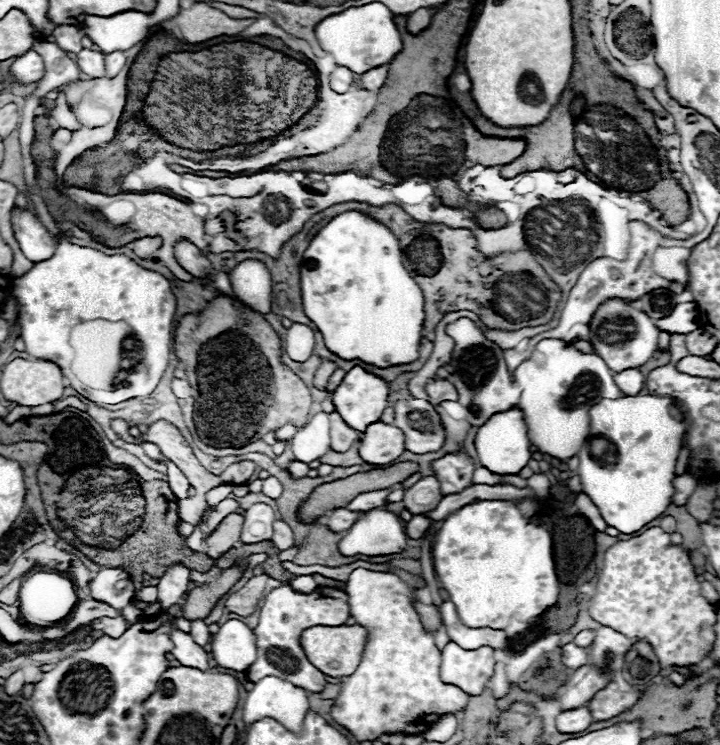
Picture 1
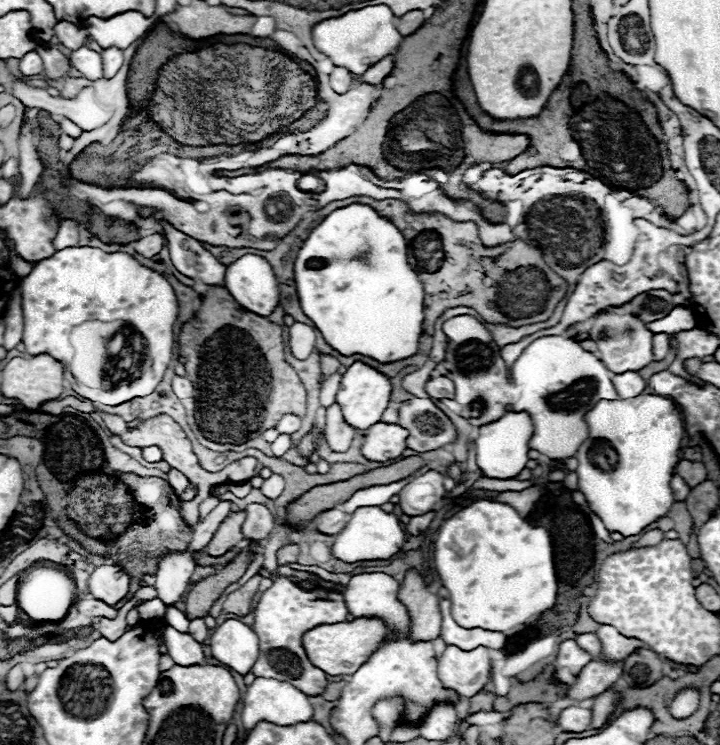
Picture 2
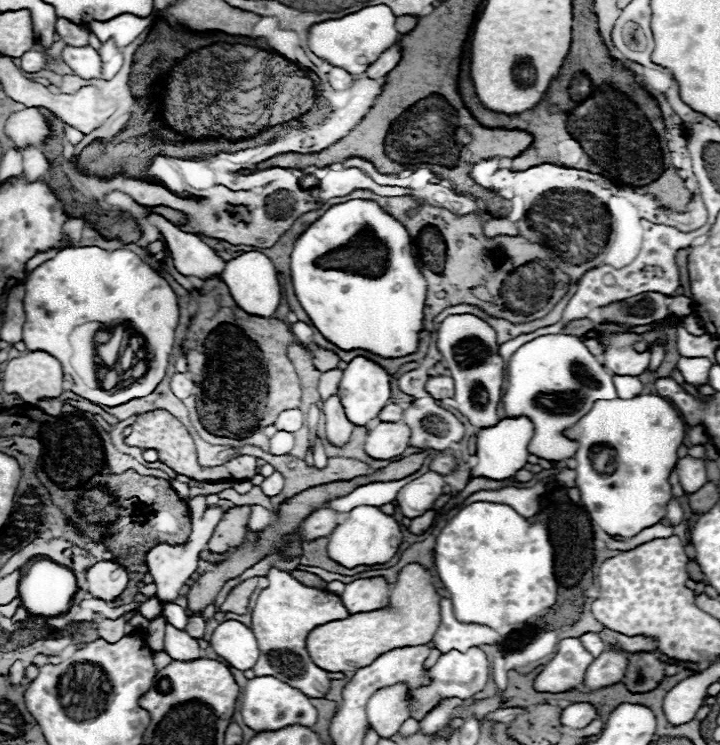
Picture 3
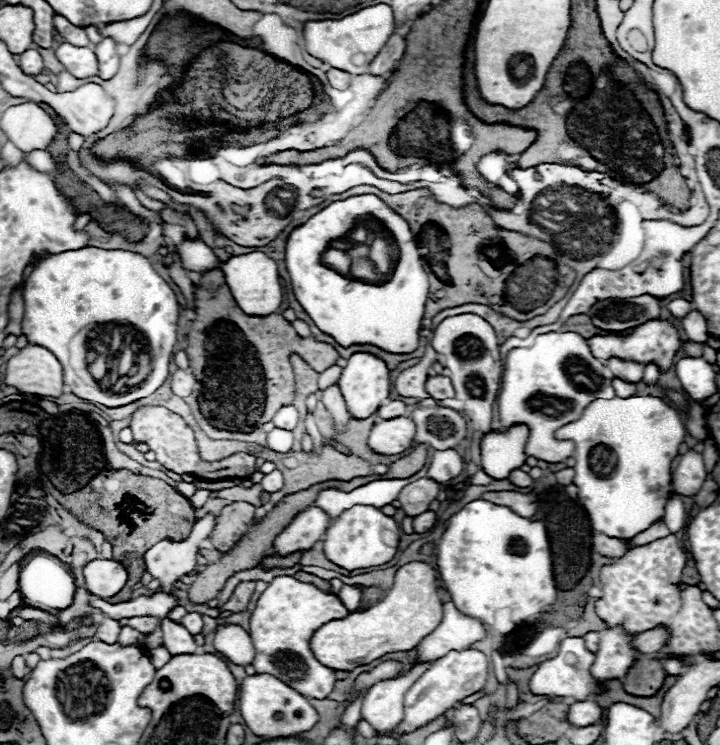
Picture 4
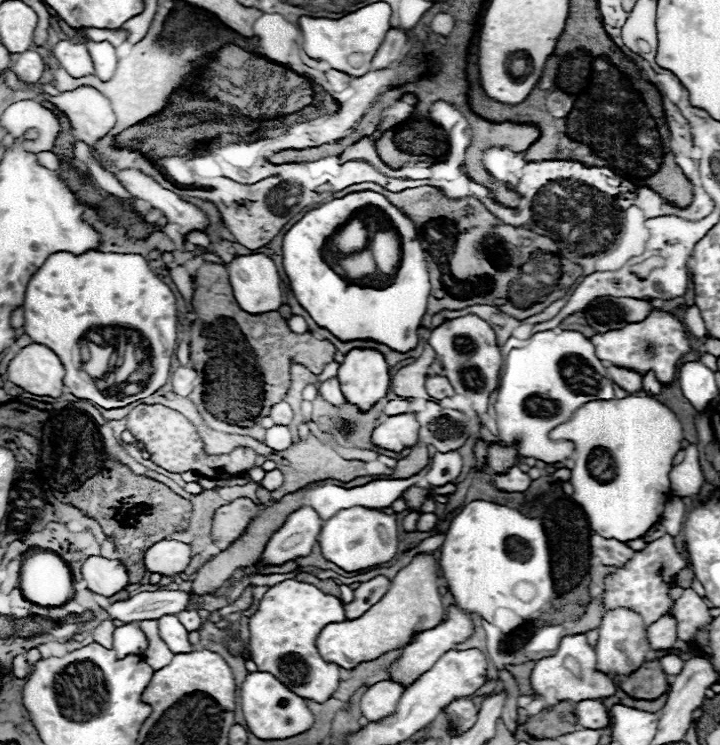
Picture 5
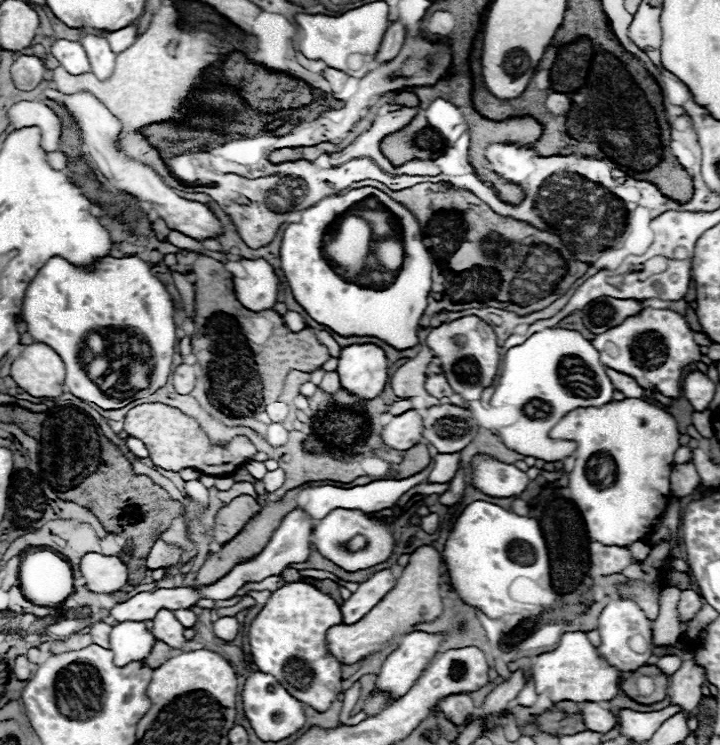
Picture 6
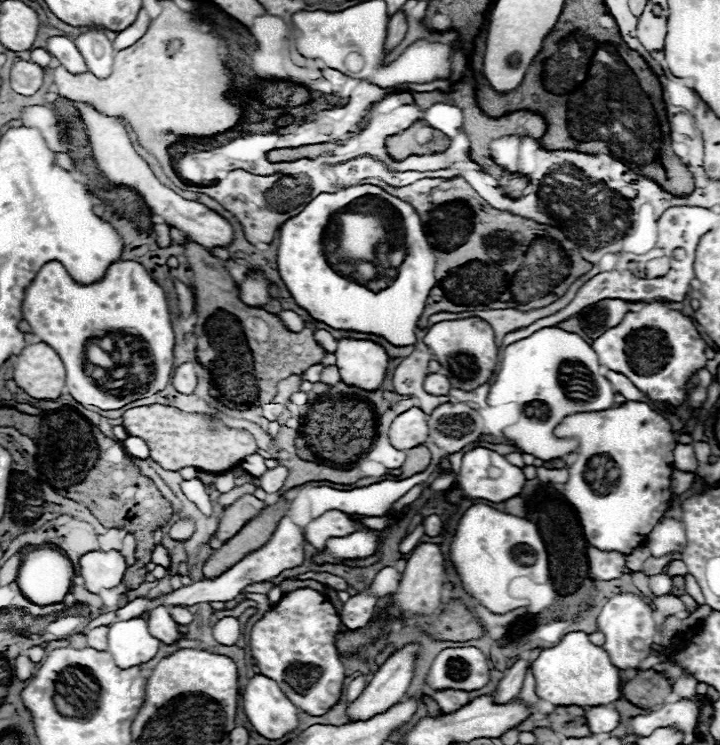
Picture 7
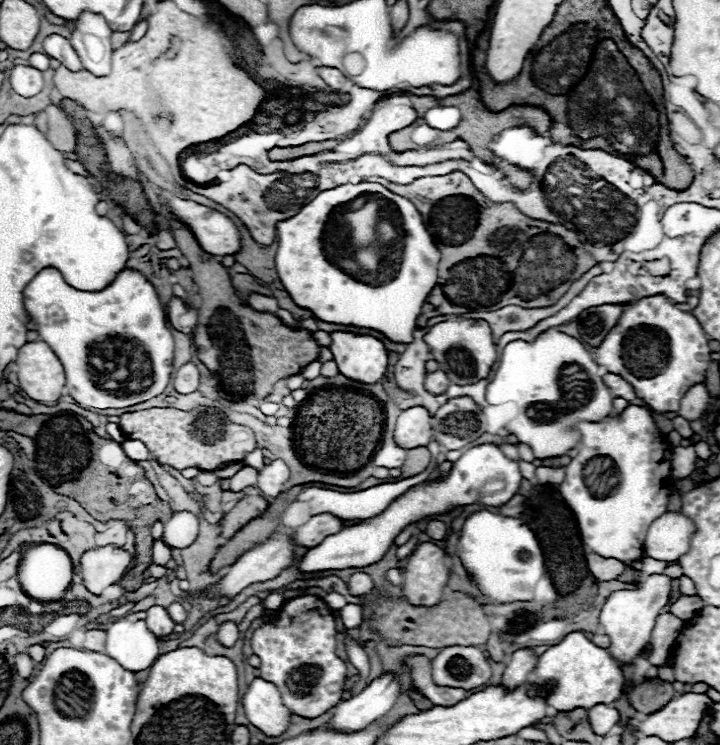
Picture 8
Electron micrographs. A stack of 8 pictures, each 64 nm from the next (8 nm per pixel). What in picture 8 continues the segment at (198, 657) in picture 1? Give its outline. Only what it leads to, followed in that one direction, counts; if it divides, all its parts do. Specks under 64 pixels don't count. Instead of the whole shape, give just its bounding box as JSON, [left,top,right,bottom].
[146,606,176,638]

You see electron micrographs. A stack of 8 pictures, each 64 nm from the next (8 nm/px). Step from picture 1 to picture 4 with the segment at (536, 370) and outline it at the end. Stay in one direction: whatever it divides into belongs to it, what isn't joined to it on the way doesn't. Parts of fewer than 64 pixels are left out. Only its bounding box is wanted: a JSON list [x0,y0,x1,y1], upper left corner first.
[498,332,616,462]

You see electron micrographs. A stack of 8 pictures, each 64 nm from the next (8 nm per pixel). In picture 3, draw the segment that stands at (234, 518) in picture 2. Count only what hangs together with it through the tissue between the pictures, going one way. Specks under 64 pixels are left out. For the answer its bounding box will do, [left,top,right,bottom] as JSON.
[206,506,250,554]

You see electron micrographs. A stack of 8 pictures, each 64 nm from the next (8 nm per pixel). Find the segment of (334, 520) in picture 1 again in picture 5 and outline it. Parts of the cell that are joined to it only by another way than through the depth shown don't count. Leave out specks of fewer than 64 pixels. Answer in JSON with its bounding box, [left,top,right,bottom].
[262,506,324,564]

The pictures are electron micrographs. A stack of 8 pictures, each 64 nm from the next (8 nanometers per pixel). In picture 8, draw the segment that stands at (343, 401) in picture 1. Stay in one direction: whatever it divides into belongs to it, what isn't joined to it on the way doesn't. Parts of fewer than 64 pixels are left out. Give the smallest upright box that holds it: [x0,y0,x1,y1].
[332,332,388,384]

